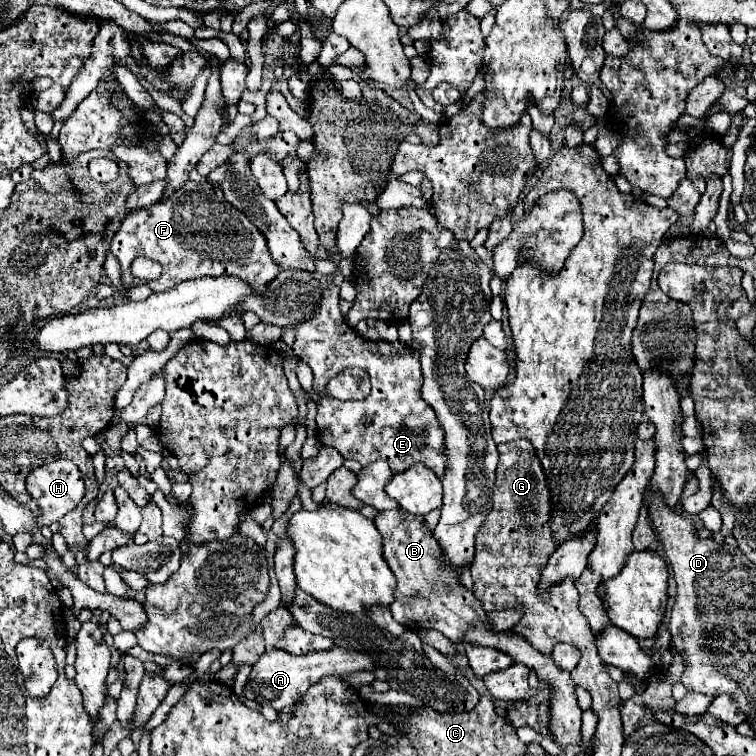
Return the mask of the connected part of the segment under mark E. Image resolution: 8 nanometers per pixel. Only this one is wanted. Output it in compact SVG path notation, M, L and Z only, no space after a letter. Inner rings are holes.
M331 283L321 295L319 311L311 319L297 323L293 351L301 361L305 361L313 369L313 392L320 397L317 403L317 431L319 431L317 437L321 445L335 447L345 459L355 459L361 465L369 465L377 459L383 459L389 463L393 473L403 473L411 465L423 463L425 467L435 471L437 477L443 477L447 469L447 457L443 453L443 429L439 429L439 419L435 417L435 411L421 399L423 375L419 365L419 353L415 349L403 345L401 341L389 343L389 341L369 341L361 337L353 327L347 325L345 317L341 315L339 287ZM347 367L361 367L369 371L373 389L367 399L341 401L323 393L323 385L327 385L331 377L335 377Z

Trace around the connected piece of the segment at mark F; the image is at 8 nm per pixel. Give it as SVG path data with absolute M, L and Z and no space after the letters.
M187 181L183 189L175 191L165 201L127 215L113 237L111 253L121 263L121 281L125 287L141 283L129 273L135 257L143 255L161 263L161 277L155 281L143 281L153 293L163 293L183 281L205 275L239 277L241 281L247 281L255 293L261 293L279 275L279 265L271 259L261 231L239 209L229 205L219 187L211 183Z

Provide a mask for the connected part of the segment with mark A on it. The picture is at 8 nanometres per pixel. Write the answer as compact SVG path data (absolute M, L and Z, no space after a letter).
M333 647L325 653L307 653L307 655L289 655L279 649L265 651L259 661L251 667L251 673L247 677L247 683L243 687L243 695L251 701L257 701L259 705L271 705L273 709L281 711L283 707L291 707L313 683L317 683L323 675L343 675L353 671L373 671L375 663L367 653L345 649L345 647Z

